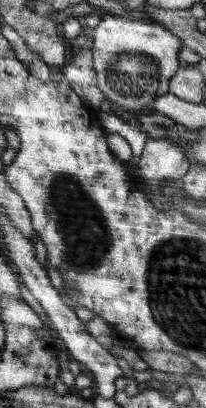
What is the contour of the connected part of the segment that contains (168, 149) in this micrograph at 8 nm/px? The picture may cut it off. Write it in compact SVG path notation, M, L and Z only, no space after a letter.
M147 139L140 160L135 164L139 176L149 182L183 177L189 169L182 148L167 139Z

